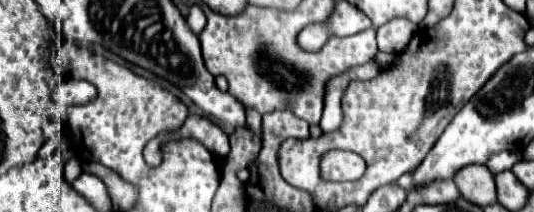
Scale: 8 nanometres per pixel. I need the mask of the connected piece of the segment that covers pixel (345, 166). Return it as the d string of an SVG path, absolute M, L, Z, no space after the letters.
M329 151L321 159L321 175L329 181L355 181L365 173L365 161L351 151Z

